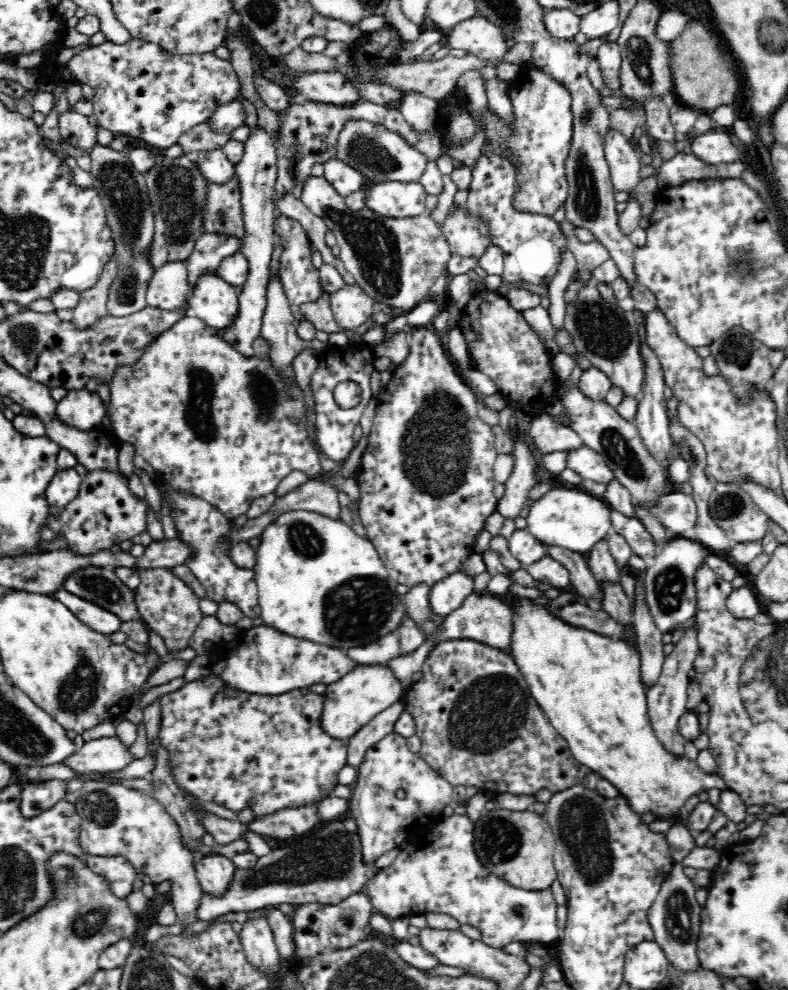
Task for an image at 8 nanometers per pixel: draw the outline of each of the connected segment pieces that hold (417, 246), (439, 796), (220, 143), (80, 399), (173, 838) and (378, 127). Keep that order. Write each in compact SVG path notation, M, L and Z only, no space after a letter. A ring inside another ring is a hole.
M310 176L303 182L302 203L316 217L324 220L325 226L334 233L340 247L340 260L346 270L356 279L356 284L383 307L390 306L397 313L412 310L417 304L427 299L427 294L444 270L447 270L449 258L453 256L440 228L428 213L409 218L384 217L370 210L352 212L342 196L324 176Z
M395 732L382 737L366 752L356 773L356 787L349 798L348 815L358 824L357 834L366 864L399 847L408 834L408 828L426 824L432 816L442 814L444 806L452 802L454 786L420 753L409 749L406 737ZM398 790L404 792L403 797L397 795Z
M202 122L184 132L178 139L178 144L183 148L184 154L202 152L202 150L223 149L230 139L230 134L221 134L207 130L207 122Z
M87 389L70 390L65 397L57 401L60 419L82 430L92 429L99 425L105 411L102 399L97 393L91 393Z
M90 780L79 790L75 807L82 820L78 837L79 848L82 851L96 856L123 856L128 863L134 865L138 874L146 874L154 884L169 882L169 902L175 908L178 922L188 925L196 921L193 913L202 900L204 890L196 878L192 851L185 845L176 820L166 812L158 799L122 784Z
M353 118L346 120L342 132L338 134L336 158L358 169L367 183L387 180L417 182L419 174L430 163L429 158L414 149L402 135L390 132L381 124Z

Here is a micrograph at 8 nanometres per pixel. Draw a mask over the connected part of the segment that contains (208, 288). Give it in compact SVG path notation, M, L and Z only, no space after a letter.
M216 271L202 274L188 300L188 313L212 328L224 330L230 327L239 309L238 294L234 288Z

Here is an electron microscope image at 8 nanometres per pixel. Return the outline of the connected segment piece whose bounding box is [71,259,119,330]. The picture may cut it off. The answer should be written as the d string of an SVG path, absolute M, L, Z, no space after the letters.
M110 259L99 282L94 287L80 293L80 300L73 308L71 321L76 329L87 329L106 314L108 290L112 287L118 272L119 262L116 259Z

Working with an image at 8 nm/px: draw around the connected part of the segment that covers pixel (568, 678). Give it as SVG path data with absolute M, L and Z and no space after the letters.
M514 600L512 602L512 610L509 610L509 618L511 618L511 634L509 635L509 652L514 659L515 666L518 667L519 674L526 680L528 688L530 688L530 695L539 704L539 708L545 713L545 716L550 720L550 725L567 740L567 744L570 748L570 753L574 756L574 759L578 763L584 764L587 768L590 768L601 778L608 779L618 790L619 794L624 797L628 797L630 807L636 809L639 814L652 814L655 819L672 819L679 818L680 808L684 806L684 802L690 798L690 796L696 796L700 792L710 790L710 788L718 788L721 791L727 789L726 783L716 773L708 774L699 768L697 760L690 760L685 756L677 758L670 752L663 748L663 745L659 742L658 737L652 729L650 718L648 717L647 710L647 688L642 683L641 672L641 657L638 649L625 641L618 641L609 636L604 636L602 633L592 632L590 629L582 628L581 626L574 625L565 619L562 619L560 615L556 615L552 609L544 608L544 606L538 606L534 604L532 600Z

